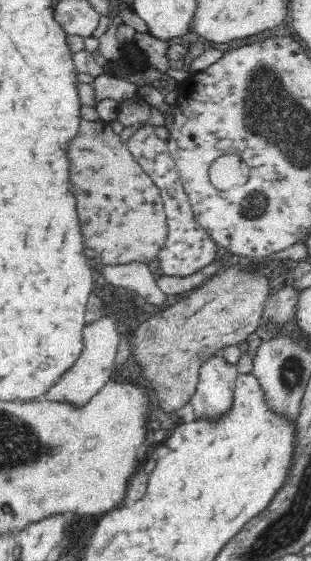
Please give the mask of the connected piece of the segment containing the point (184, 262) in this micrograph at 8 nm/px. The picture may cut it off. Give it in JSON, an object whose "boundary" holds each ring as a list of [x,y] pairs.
{"boundary":[[[143,126],[128,138],[126,145],[136,161],[142,166],[142,169],[160,188],[162,199],[164,199],[168,241],[166,241],[166,247],[162,249],[160,257],[158,257],[157,270],[161,275],[169,276],[186,276],[195,273],[214,259],[216,245],[191,215],[191,207],[186,192],[183,190],[183,183],[180,181],[173,159],[168,154],[167,142],[154,134],[153,127]]]}

